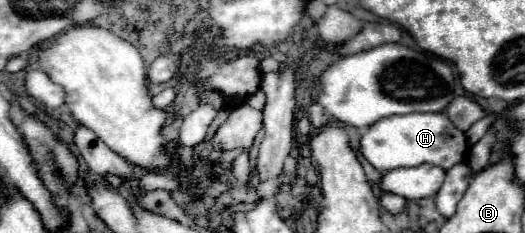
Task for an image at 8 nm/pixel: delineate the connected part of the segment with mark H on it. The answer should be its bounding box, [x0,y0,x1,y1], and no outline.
[360,113,466,173]

